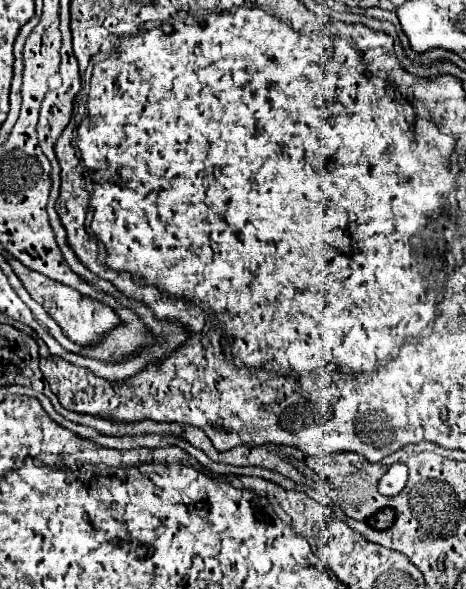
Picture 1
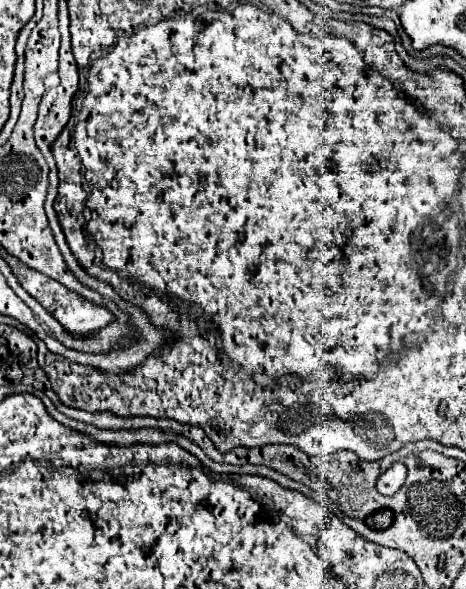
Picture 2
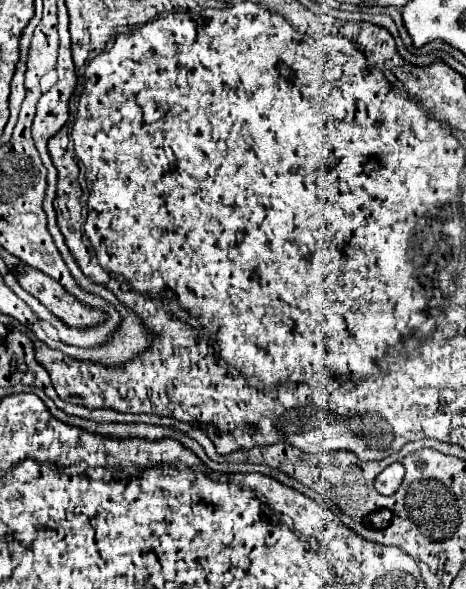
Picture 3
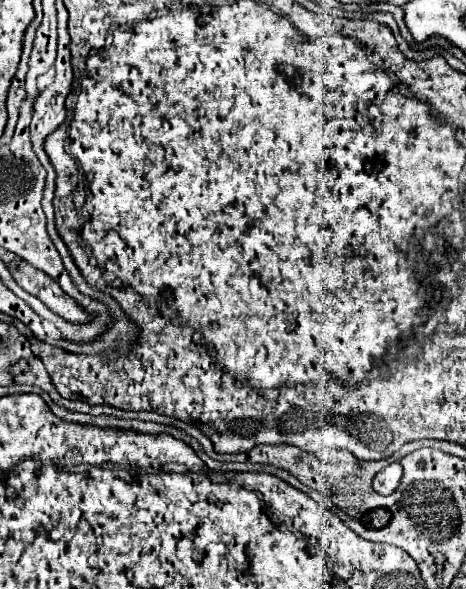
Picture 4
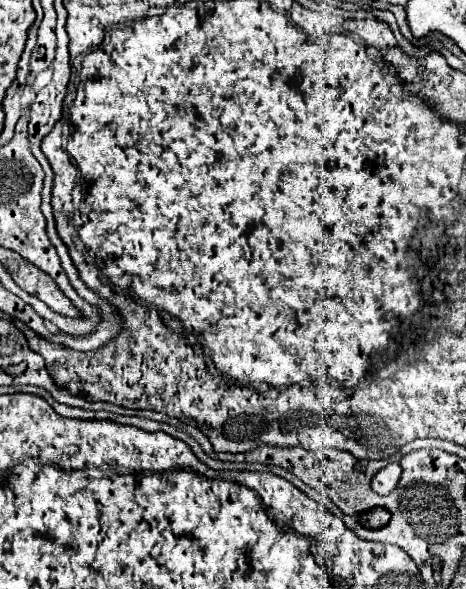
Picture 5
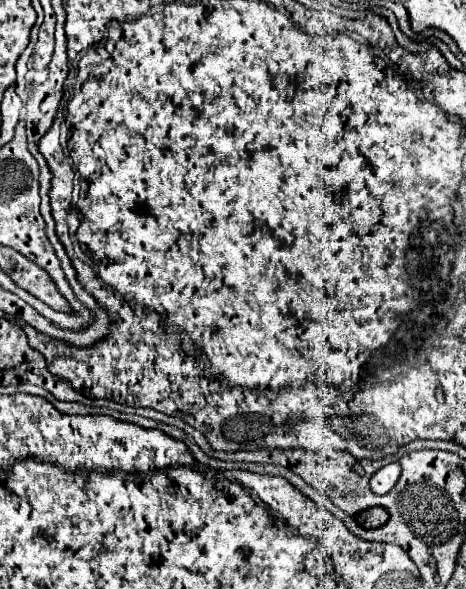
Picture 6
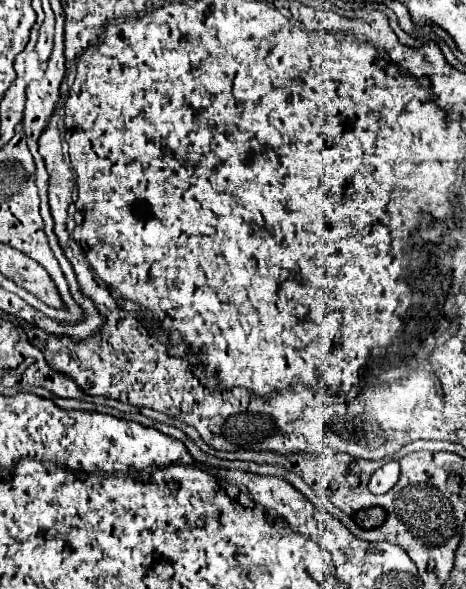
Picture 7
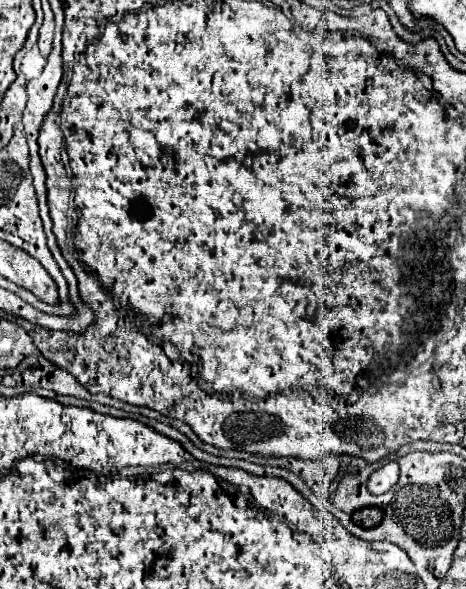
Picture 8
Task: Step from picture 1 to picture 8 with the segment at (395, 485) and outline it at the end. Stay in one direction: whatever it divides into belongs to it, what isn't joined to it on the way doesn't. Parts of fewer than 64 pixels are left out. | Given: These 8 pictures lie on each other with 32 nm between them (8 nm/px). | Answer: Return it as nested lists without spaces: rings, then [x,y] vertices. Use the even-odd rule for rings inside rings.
[[[388,462],[382,468],[374,470],[368,482],[368,490],[372,494],[384,494],[388,492],[394,484],[398,482],[398,464],[396,462]]]

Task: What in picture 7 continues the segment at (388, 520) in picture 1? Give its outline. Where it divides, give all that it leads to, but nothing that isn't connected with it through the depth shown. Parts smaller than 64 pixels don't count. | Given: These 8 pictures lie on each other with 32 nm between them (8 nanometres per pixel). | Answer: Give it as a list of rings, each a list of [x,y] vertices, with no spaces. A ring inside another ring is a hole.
[[[376,506],[376,508],[368,508],[368,510],[356,512],[354,520],[364,528],[378,528],[386,520],[386,512],[384,512],[384,508]]]

